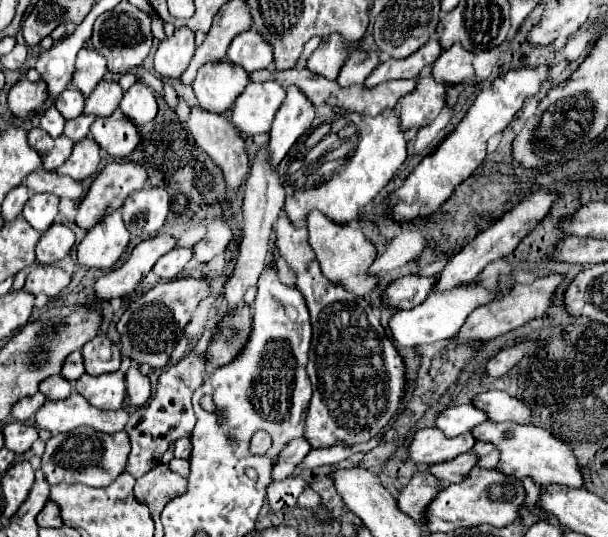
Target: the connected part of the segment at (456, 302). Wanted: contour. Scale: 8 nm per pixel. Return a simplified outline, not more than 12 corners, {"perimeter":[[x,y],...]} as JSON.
{"perimeter":[[476,282],[430,292],[390,318],[400,346],[448,340],[476,306],[502,296]]}

